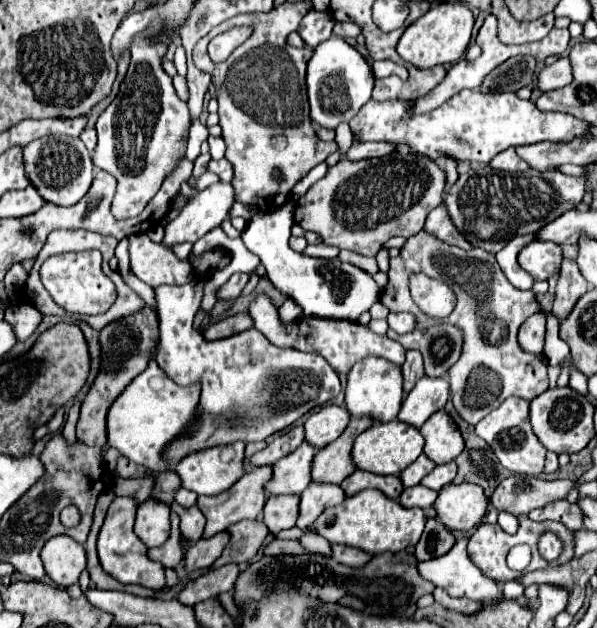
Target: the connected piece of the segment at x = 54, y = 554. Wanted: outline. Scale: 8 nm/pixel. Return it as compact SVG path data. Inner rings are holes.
M56 535L48 539L48 543L42 547L42 563L46 569L46 575L56 585L72 585L78 581L80 573L86 569L86 551L80 543L74 539L68 539L68 535Z

